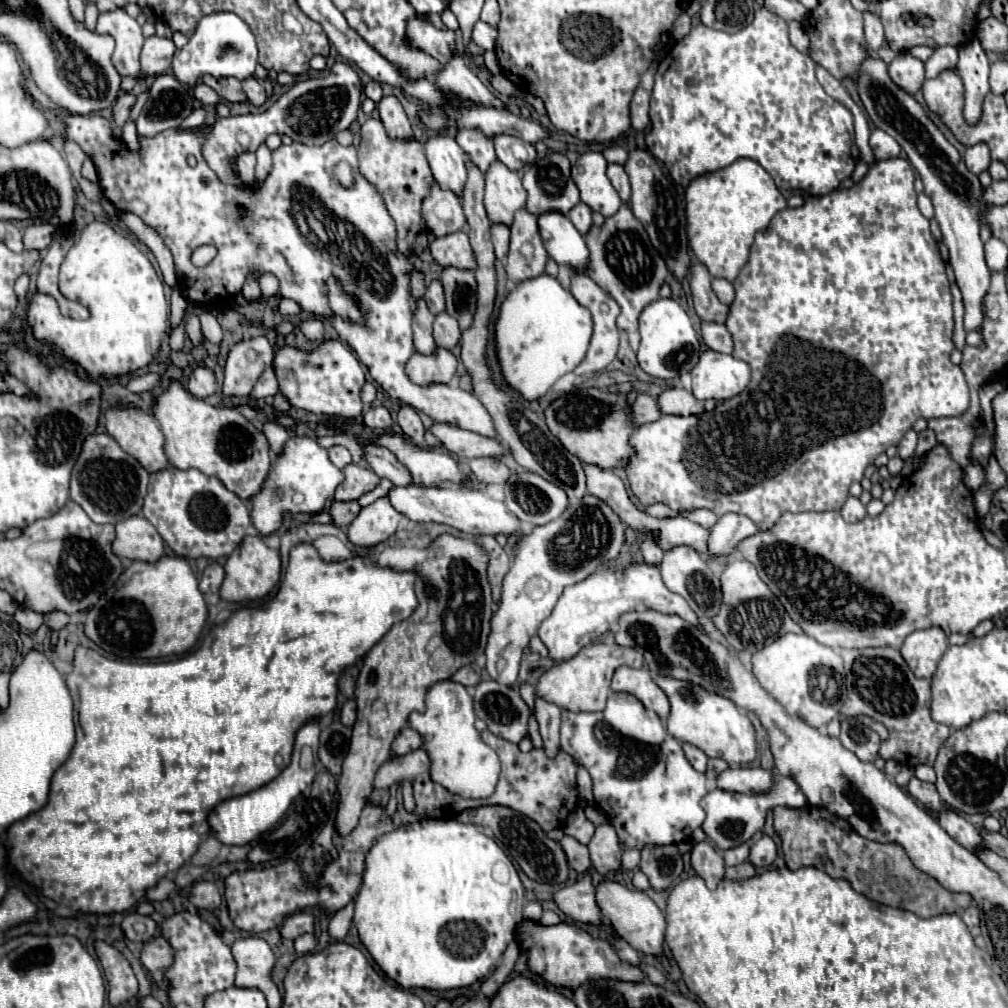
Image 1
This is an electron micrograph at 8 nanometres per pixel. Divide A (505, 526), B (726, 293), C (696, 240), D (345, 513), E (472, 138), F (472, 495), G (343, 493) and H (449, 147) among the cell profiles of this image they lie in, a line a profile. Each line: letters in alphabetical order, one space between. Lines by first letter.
A F
B
C
D
E
G
H

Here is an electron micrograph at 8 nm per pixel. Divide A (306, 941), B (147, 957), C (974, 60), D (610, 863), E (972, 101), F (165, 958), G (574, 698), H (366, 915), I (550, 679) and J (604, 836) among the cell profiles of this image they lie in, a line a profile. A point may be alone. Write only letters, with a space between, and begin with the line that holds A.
A
B F
C E
D J
G I
H

